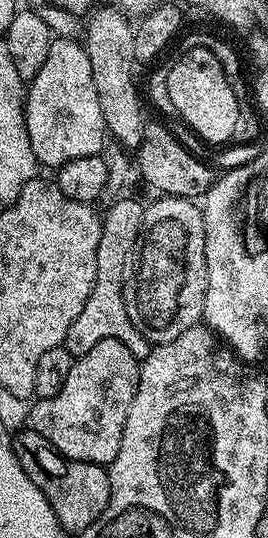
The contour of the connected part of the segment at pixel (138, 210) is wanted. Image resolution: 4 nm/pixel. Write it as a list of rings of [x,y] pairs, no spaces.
[[[125,197],[117,201],[101,217],[101,234],[99,235],[99,251],[95,251],[95,283],[91,287],[91,295],[87,295],[87,303],[75,323],[65,336],[64,347],[74,359],[81,357],[95,343],[103,339],[119,339],[138,359],[143,359],[151,348],[151,342],[141,334],[127,316],[127,307],[121,292],[125,286],[127,262],[133,256],[133,248],[139,235],[139,227],[143,223],[145,205],[133,197]]]

